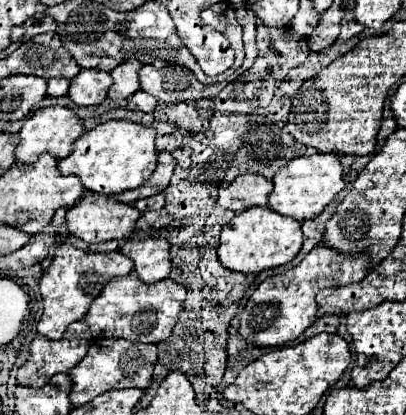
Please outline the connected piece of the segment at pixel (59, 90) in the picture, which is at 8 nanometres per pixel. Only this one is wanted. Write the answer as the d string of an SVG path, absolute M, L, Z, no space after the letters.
M53 77L47 81L47 95L51 95L51 97L67 95L67 89L69 89L69 81L63 77Z

